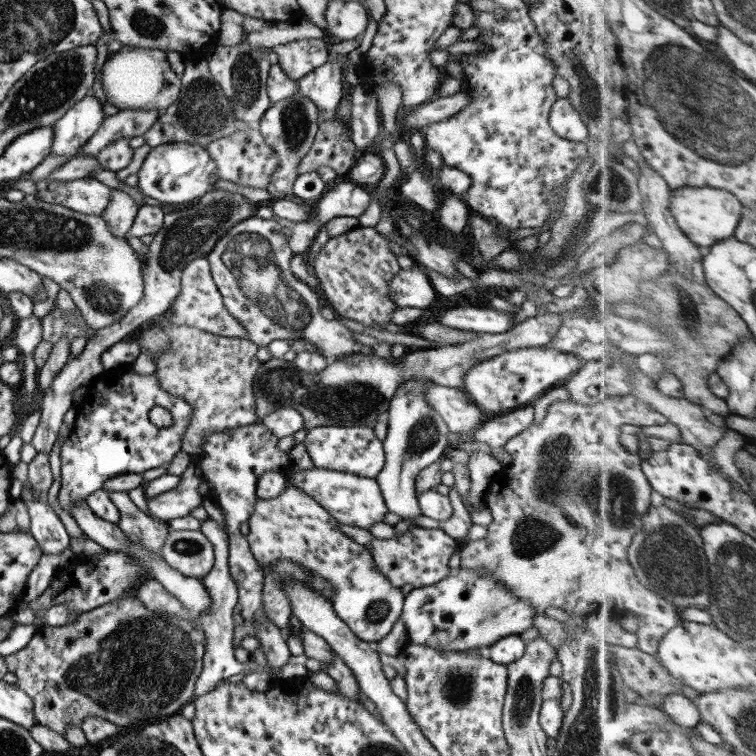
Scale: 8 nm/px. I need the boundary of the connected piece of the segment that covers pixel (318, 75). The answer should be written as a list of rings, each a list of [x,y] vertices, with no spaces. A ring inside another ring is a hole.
[[[328,59],[297,81],[298,91],[308,96],[320,111],[329,116],[335,113],[342,98],[343,60]]]

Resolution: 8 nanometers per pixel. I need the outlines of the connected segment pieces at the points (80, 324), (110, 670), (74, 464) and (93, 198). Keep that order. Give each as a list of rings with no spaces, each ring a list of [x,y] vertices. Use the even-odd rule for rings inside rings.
[[[56,307],[40,320],[43,339],[53,345],[58,340],[62,340],[64,336],[71,343],[75,338],[82,338],[82,336],[88,341],[97,333],[97,329],[93,329],[85,322],[82,313],[78,309],[69,315],[65,315],[61,309]]]
[[[135,595],[122,596],[120,600],[114,600],[112,603],[105,604],[102,607],[80,614],[80,617],[74,623],[66,623],[62,626],[42,625],[37,629],[32,640],[22,650],[4,656],[8,670],[16,675],[16,686],[23,690],[33,700],[33,711],[35,719],[42,726],[54,730],[56,733],[64,736],[68,724],[76,724],[81,727],[87,738],[88,743],[103,745],[112,738],[126,733],[130,726],[144,726],[150,722],[156,722],[162,718],[179,714],[180,710],[193,700],[195,691],[195,682],[203,669],[203,656],[207,645],[207,634],[198,624],[194,626],[190,621],[180,618],[170,613],[159,613],[147,609]]]
[[[127,363],[121,368],[103,370],[89,384],[88,391],[77,406],[75,426],[68,439],[61,445],[62,488],[58,494],[58,504],[66,513],[70,513],[73,504],[84,503],[90,494],[101,490],[106,481],[123,474],[143,474],[154,468],[172,462],[176,454],[182,451],[181,442],[188,423],[192,418],[192,407],[182,398],[166,392],[160,385],[155,373],[138,374],[130,370]],[[154,406],[163,406],[170,412],[174,423],[158,428],[148,418],[148,412]]]
[[[77,178],[68,182],[41,180],[36,183],[36,196],[50,204],[59,204],[70,210],[101,216],[108,206],[112,188],[96,178]]]

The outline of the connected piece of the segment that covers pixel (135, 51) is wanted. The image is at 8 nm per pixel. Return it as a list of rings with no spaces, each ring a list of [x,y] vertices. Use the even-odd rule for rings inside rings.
[[[122,45],[122,48],[108,56],[101,68],[102,88],[110,105],[120,111],[125,109],[166,110],[181,93],[181,77],[170,66],[162,50],[136,48]]]

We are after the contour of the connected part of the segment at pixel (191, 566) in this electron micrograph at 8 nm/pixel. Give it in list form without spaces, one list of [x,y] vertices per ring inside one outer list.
[[[170,531],[161,556],[174,569],[188,578],[204,578],[217,559],[213,543],[201,531]]]

